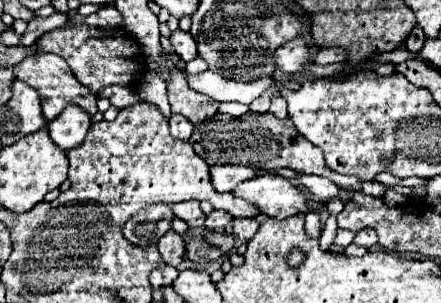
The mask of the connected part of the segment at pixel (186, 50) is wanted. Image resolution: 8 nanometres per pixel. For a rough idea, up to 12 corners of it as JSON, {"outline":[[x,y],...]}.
{"outline":[[181,29],[171,33],[177,55],[183,61],[197,57],[197,43]]}

